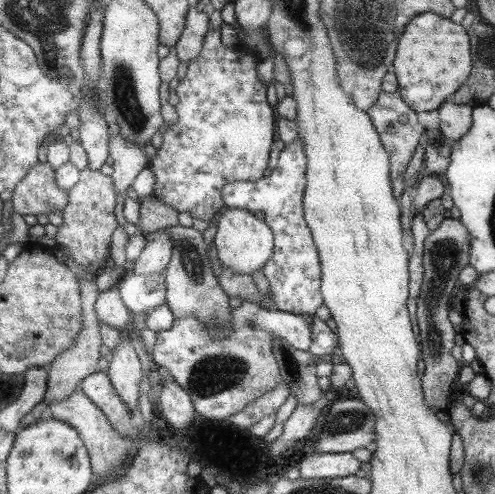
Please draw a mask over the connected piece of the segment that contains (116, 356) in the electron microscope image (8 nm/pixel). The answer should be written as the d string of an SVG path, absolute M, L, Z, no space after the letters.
M124 335L120 347L113 351L111 356L111 380L114 382L118 393L128 404L128 409L135 412L134 406L138 404L140 396L140 382L144 377L138 354L134 346L128 342L128 335Z

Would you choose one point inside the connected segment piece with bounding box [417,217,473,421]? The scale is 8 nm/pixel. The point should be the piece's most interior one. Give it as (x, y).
(447, 251)

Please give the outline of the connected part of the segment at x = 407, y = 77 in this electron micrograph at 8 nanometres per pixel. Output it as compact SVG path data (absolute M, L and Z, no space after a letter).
M433 12L415 16L406 30L408 32L404 32L404 40L400 40L400 52L396 51L392 68L398 81L397 91L416 112L438 110L467 82L474 70L471 38L460 24Z

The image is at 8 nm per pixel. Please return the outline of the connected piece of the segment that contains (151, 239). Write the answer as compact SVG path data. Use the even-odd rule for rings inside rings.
M164 229L145 234L146 246L135 260L136 275L149 275L165 272L173 252L170 235Z

